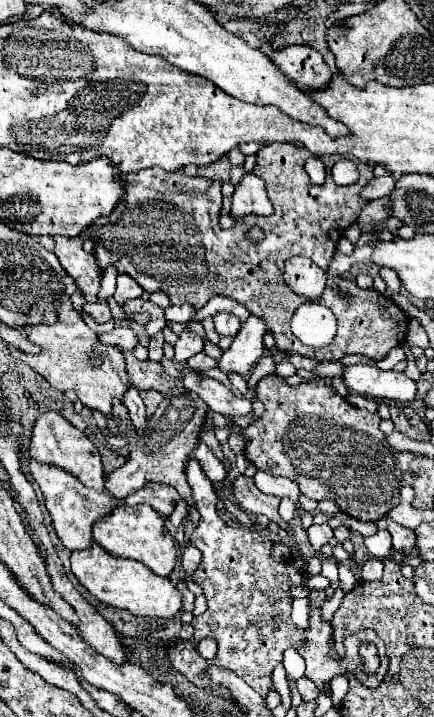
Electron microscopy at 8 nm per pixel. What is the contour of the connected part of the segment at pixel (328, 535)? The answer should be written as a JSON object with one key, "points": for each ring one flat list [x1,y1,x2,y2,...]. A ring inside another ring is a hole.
{"points":[[324,523,324,525,310,525,306,531,308,531,310,543,314,545,314,549,316,549,316,551,320,551,320,549,322,549,322,545,326,545,326,543,334,537,332,527,330,527,328,523]]}

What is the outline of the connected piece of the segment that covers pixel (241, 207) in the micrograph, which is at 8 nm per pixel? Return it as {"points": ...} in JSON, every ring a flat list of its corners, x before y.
{"points":[[248,173,240,179,232,195,232,217,240,219,244,215,270,215,272,203,268,203,268,195,264,189,264,181,254,173]]}

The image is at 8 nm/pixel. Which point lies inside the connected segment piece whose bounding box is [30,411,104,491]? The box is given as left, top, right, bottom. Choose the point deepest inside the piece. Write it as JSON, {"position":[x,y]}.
{"position":[54,441]}

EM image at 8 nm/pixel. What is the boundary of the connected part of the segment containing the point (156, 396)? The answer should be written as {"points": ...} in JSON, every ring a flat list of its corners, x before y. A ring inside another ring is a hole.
{"points":[[140,391,140,397,142,397,144,405,146,405,148,415,152,415,156,411,156,407,160,405,160,401,164,399,164,395,158,393,158,391]]}

